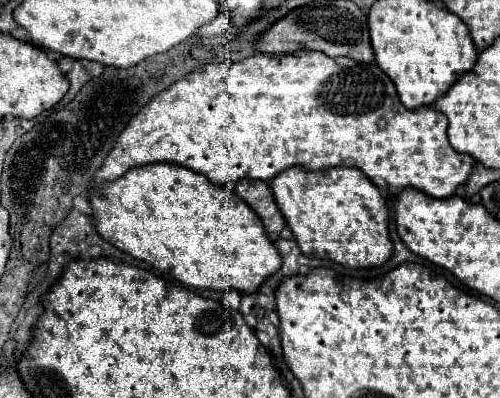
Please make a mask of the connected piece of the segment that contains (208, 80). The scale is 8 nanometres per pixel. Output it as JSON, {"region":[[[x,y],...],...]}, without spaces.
{"region":[[[299,50],[293,54],[277,54],[277,56],[255,54],[251,58],[231,62],[231,64],[207,64],[207,66],[203,66],[203,70],[199,70],[199,72],[195,70],[195,72],[179,78],[169,88],[165,88],[163,92],[153,96],[149,100],[149,104],[139,112],[139,116],[135,116],[131,120],[131,124],[127,124],[127,128],[121,132],[115,148],[107,156],[105,164],[101,166],[99,174],[95,174],[95,180],[97,182],[115,180],[135,166],[153,164],[153,162],[173,162],[173,164],[191,168],[191,170],[203,174],[213,184],[235,184],[241,178],[271,180],[273,176],[277,176],[279,172],[283,172],[285,168],[291,168],[291,166],[303,166],[307,170],[323,170],[323,168],[331,168],[331,166],[353,166],[353,168],[359,168],[387,196],[395,196],[403,188],[413,186],[413,188],[417,188],[433,198],[453,196],[455,190],[467,182],[467,178],[475,166],[475,160],[471,156],[459,154],[451,148],[451,144],[447,140],[447,118],[443,116],[443,112],[437,112],[433,106],[421,106],[417,110],[407,110],[399,102],[395,84],[389,80],[389,76],[377,64],[373,64],[373,62],[363,64],[363,62],[355,62],[351,58],[331,58],[323,52],[311,52],[311,50]]]}

